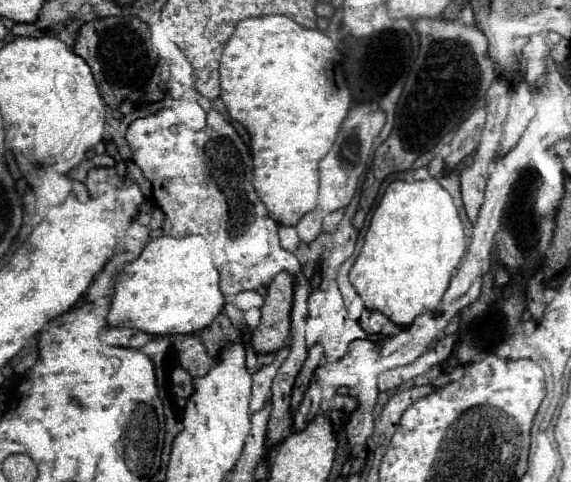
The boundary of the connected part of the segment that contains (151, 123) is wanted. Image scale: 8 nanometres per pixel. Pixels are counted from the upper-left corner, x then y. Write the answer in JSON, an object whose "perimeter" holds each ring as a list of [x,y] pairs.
{"perimeter":[[[162,109],[158,115],[136,119],[128,127],[126,139],[130,143],[134,163],[142,169],[146,179],[152,181],[156,205],[172,219],[174,237],[200,233],[204,237],[228,235],[236,241],[238,259],[234,261],[234,275],[238,273],[238,287],[224,287],[226,295],[234,295],[244,289],[258,289],[264,283],[270,283],[280,271],[288,271],[298,279],[292,309],[292,351],[272,383],[272,413],[266,431],[266,449],[270,453],[270,449],[274,449],[292,427],[290,393],[294,379],[308,357],[308,345],[304,339],[308,287],[300,261],[294,253],[280,247],[278,225],[268,217],[264,203],[252,187],[254,165],[248,147],[218,111],[208,111],[206,123],[206,131],[190,131],[186,125],[172,119],[172,109]]]}

